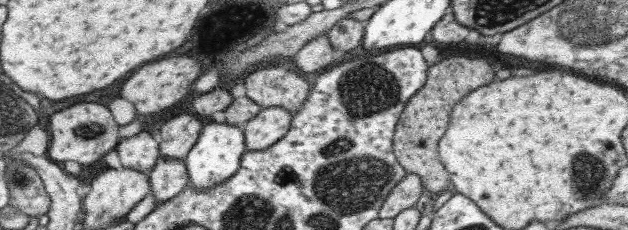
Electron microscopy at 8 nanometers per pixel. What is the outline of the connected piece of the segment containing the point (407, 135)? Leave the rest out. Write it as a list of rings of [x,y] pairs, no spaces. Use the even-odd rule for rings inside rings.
[[[463,55],[439,59],[427,68],[426,76],[426,84],[422,86],[422,90],[418,90],[406,102],[399,116],[400,120],[393,132],[391,148],[396,162],[407,173],[420,177],[424,190],[440,194],[449,183],[449,176],[438,158],[436,146],[446,130],[452,106],[470,90],[490,84],[494,72],[484,57],[469,58]]]

